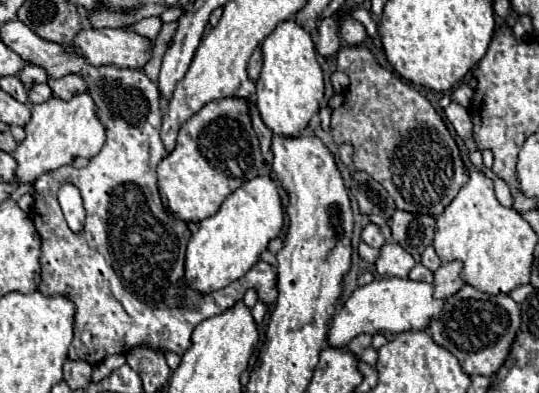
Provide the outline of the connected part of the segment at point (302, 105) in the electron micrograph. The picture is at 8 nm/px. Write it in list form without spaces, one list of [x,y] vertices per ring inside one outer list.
[[[293,19],[281,23],[265,41],[263,41],[263,71],[257,79],[257,97],[255,105],[259,109],[259,115],[263,123],[281,137],[299,137],[301,131],[309,125],[311,117],[319,113],[319,105],[323,101],[323,71],[317,63],[315,45],[311,35],[297,25]]]

